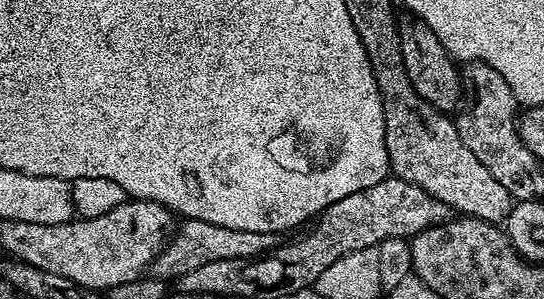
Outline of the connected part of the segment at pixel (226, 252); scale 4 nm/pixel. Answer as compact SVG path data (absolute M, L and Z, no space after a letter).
M187 220L179 228L179 233L166 241L165 247L155 257L154 275L160 278L178 278L189 270L197 270L197 266L205 266L205 262L221 262L229 258L252 260L278 248L281 236L278 232L254 232L253 230L229 230L229 226L213 226L213 222Z

